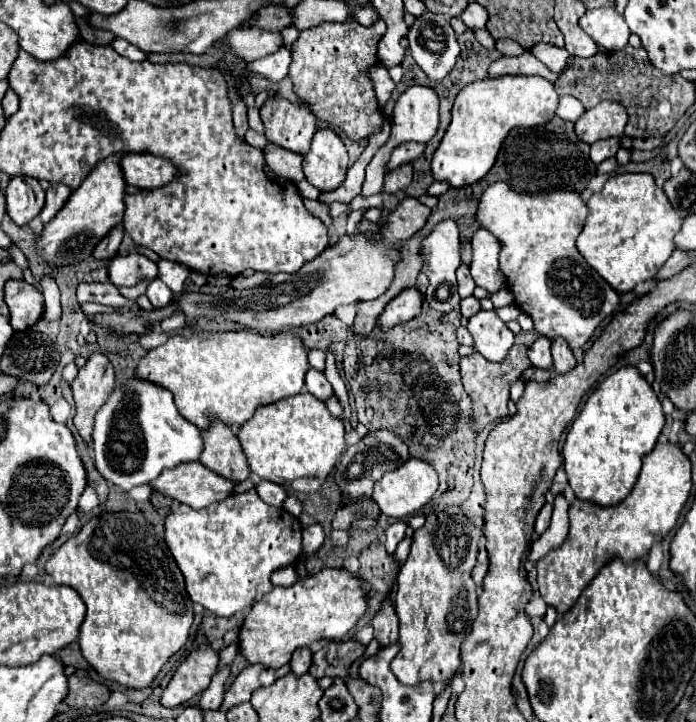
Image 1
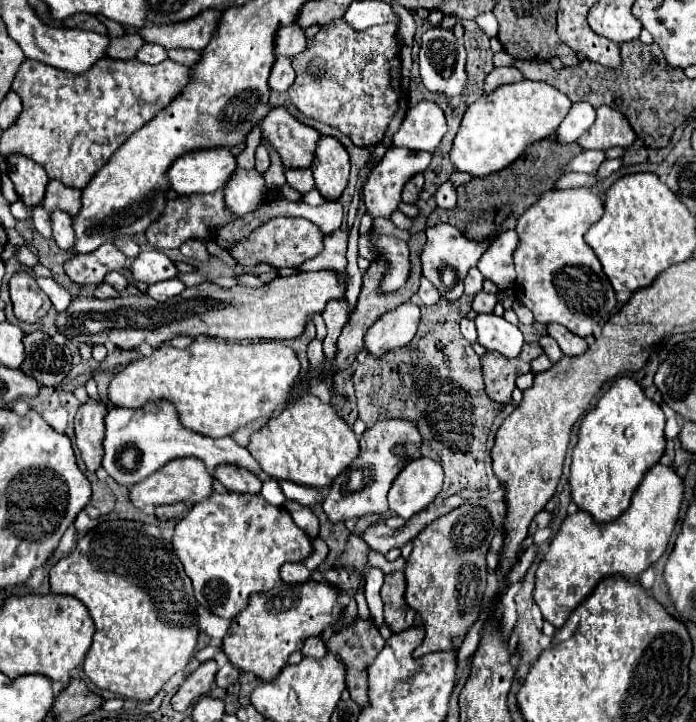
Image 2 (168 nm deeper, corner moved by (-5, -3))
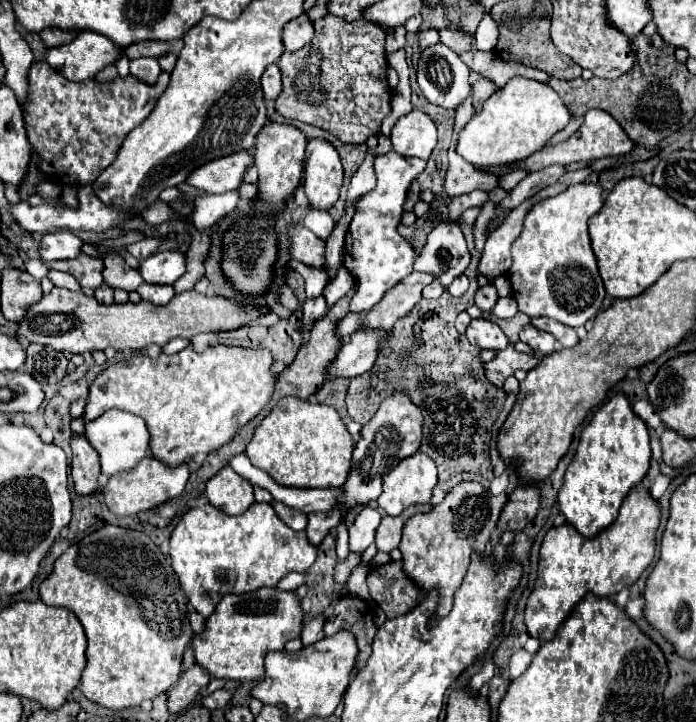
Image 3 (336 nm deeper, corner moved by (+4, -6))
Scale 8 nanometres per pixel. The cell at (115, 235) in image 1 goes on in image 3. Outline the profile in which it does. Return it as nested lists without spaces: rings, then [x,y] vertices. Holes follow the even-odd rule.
[[[78,255],[76,259],[66,259],[66,261],[58,261],[58,263],[46,263],[48,267],[52,269],[58,269],[58,271],[66,271],[70,275],[74,275],[80,285],[82,285],[82,291],[86,293],[92,293],[96,291],[100,285],[102,285],[102,259],[98,257],[90,257],[90,255]]]

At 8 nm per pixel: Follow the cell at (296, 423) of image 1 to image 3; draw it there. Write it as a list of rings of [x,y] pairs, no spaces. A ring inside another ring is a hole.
[[[282,397],[270,415],[256,427],[246,447],[246,455],[250,455],[256,467],[262,467],[262,471],[284,487],[326,489],[346,483],[352,467],[352,447],[352,435],[334,407]]]

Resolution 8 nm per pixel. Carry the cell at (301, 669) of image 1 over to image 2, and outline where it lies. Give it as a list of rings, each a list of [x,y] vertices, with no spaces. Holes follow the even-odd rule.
[[[321,636],[307,638],[307,640],[305,640],[305,646],[303,646],[303,650],[301,650],[301,654],[307,656],[307,658],[323,658],[323,656],[327,654],[323,638],[321,638]]]

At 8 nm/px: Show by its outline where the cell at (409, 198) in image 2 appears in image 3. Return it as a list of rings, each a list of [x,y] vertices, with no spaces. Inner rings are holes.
[[[414,181],[414,183],[410,185],[408,199],[406,199],[406,203],[404,203],[404,211],[412,211],[418,201],[420,201],[420,185],[418,185],[418,181]]]

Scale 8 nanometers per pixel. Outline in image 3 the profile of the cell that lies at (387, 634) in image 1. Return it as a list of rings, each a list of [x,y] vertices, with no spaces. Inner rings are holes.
[[[390,561],[380,567],[372,567],[368,573],[370,597],[380,605],[388,619],[404,615],[422,597],[422,589],[416,587],[402,569],[402,561]]]

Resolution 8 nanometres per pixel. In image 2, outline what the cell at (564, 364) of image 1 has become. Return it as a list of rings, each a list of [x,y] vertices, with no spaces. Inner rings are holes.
[[[549,324],[547,332],[549,332],[551,338],[557,340],[559,348],[565,356],[581,356],[587,350],[587,344],[585,344],[583,338],[575,336],[573,332],[569,332],[567,328],[563,328],[559,324]]]

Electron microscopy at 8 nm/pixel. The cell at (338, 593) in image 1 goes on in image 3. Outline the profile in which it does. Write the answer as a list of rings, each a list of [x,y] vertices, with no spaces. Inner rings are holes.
[[[262,589],[242,595],[224,595],[216,611],[206,619],[202,633],[192,637],[194,659],[216,679],[260,681],[264,677],[264,657],[270,651],[284,649],[286,641],[300,635],[302,609],[296,593],[280,589]]]

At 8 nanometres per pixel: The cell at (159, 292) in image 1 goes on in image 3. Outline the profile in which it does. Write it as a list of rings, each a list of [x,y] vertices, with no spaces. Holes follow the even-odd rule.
[[[142,283],[138,289],[142,299],[150,301],[150,303],[168,303],[174,297],[174,289],[172,285],[152,285],[152,283]]]

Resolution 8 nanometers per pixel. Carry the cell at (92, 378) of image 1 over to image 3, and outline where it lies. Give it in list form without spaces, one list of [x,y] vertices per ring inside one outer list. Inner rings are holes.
[[[72,435],[72,481],[78,495],[92,495],[98,489],[100,461],[84,435]]]

